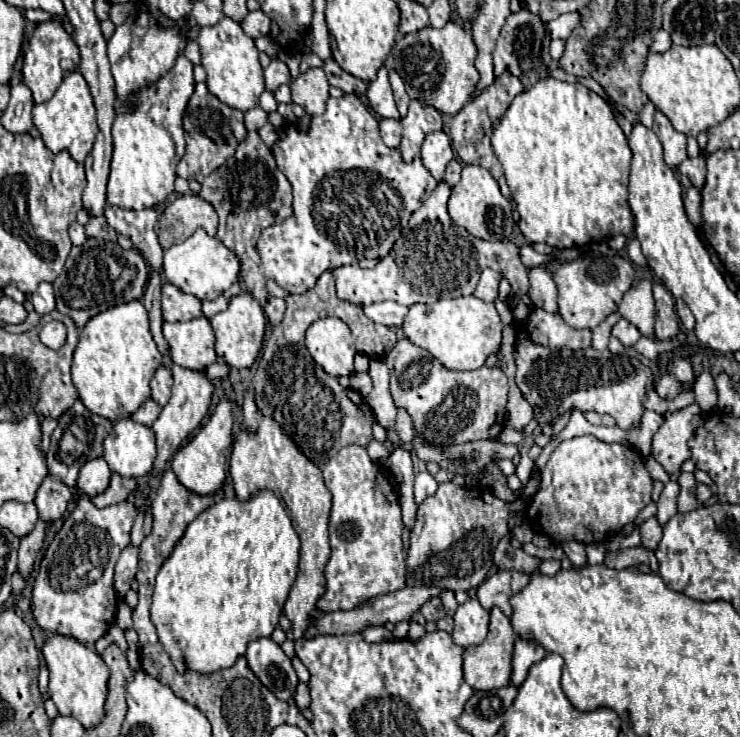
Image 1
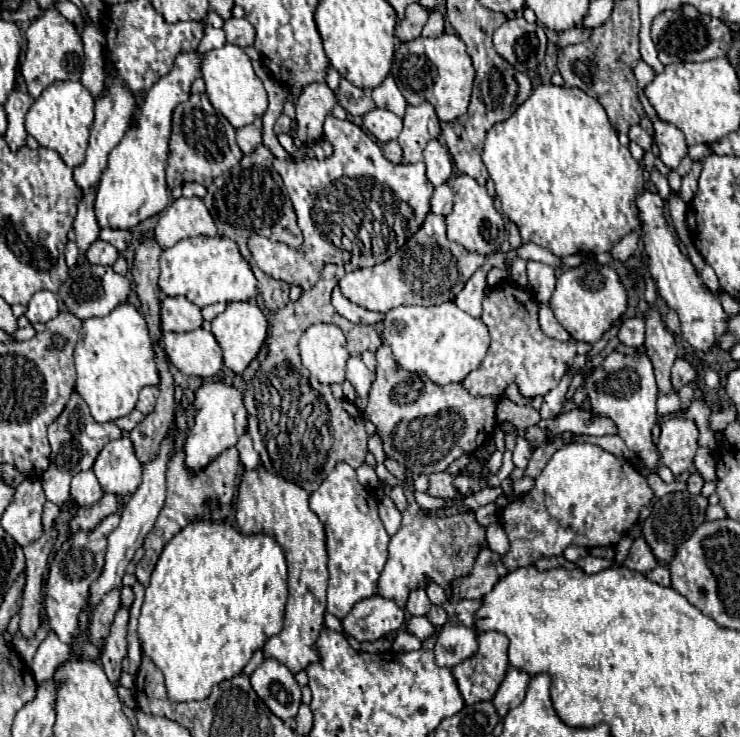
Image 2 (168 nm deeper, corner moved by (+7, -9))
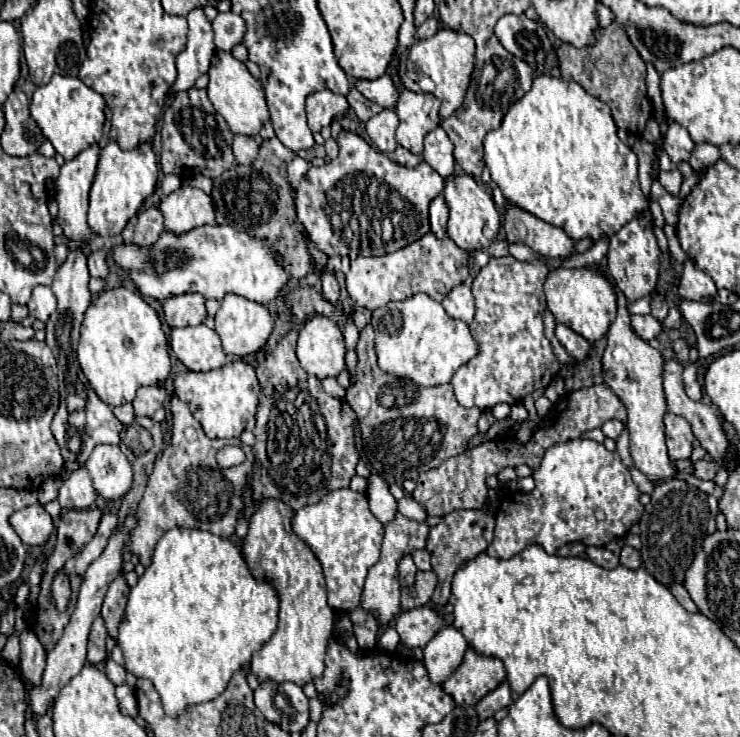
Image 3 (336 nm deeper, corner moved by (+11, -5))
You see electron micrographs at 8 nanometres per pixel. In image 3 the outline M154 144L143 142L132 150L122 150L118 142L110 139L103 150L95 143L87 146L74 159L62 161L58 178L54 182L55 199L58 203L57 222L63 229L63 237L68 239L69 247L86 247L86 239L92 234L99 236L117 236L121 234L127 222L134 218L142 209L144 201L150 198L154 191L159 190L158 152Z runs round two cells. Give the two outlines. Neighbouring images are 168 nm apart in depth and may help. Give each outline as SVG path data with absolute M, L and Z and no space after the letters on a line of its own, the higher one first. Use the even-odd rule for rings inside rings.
M114 139L104 146L89 192L87 222L93 234L101 237L120 235L127 222L142 209L144 201L159 190L158 152L152 147L154 144L143 142L132 150L122 150Z
M95 143L87 146L74 159L62 161L58 178L54 182L55 199L58 203L57 222L63 229L63 237L68 239L69 247L86 247L86 239L93 234L88 226L87 212L89 209L89 192L98 171L98 161L102 148Z

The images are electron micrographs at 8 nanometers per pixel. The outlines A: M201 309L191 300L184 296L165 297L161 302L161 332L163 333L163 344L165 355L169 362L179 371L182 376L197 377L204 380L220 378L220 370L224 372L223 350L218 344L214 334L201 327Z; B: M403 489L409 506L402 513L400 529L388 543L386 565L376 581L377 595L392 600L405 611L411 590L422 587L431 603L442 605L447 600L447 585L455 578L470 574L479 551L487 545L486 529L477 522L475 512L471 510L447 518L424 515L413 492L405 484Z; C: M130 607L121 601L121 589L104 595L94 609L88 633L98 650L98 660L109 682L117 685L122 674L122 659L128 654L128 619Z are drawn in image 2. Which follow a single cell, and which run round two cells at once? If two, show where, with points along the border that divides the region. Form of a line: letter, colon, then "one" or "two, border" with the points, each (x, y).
A: two, border (201, 327), (190, 331), (165, 331), (163, 333)
B: two, border (425, 588), (426, 579), (429, 577), (444, 589)
C: two, border (121, 601), (113, 615), (104, 647), (100, 653)

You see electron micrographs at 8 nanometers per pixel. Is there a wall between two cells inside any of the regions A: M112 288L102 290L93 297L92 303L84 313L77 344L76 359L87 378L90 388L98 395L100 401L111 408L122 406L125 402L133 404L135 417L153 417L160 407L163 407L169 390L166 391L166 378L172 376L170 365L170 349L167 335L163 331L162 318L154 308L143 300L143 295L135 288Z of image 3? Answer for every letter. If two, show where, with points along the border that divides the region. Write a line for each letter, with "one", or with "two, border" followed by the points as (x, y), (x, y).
A: two, border (165, 386), (162, 384), (143, 385), (135, 392), (131, 403)

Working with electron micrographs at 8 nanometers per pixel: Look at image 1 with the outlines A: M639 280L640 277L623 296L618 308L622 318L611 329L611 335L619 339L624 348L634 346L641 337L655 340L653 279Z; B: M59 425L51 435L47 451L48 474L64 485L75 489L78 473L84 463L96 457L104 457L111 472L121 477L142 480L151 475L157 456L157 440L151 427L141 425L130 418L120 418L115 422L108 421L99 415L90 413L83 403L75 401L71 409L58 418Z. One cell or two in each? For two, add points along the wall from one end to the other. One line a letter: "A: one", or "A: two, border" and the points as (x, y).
A: two, border (622, 318), (626, 318), (642, 336)
B: two, border (112, 422), (110, 431), (102, 442), (102, 456)

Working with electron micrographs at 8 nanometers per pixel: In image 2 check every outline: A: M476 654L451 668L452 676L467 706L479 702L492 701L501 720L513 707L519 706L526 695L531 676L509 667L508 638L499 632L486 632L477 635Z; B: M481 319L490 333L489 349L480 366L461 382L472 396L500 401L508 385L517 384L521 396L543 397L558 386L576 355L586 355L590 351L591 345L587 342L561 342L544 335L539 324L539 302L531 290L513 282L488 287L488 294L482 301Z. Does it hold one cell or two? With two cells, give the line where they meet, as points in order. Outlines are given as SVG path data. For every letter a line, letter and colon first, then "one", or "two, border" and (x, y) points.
A: two, border (509, 667), (497, 687), (492, 700)
B: one

